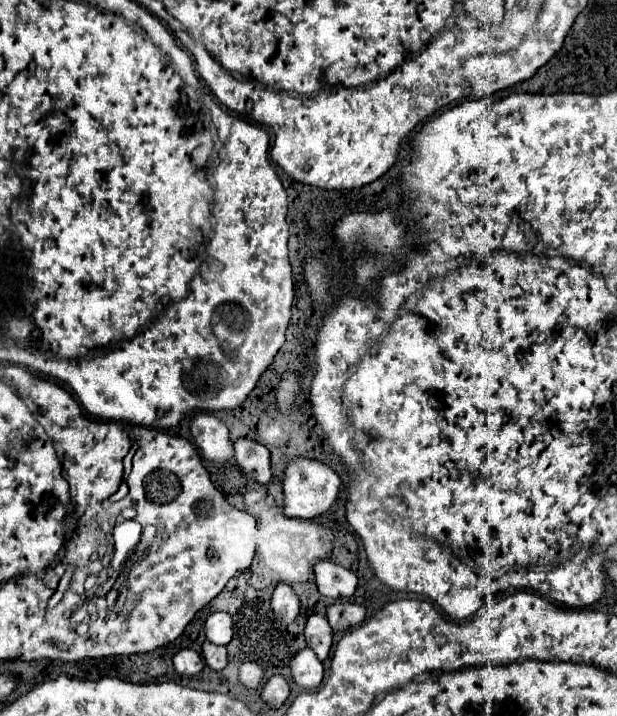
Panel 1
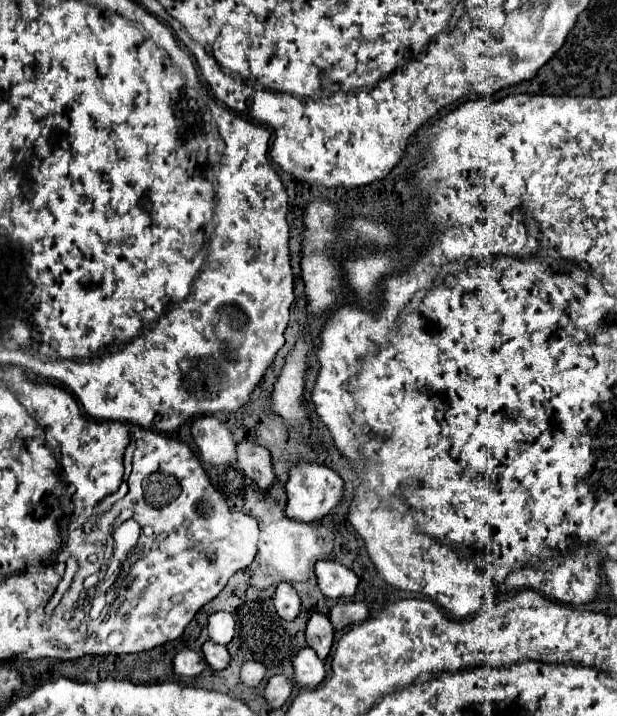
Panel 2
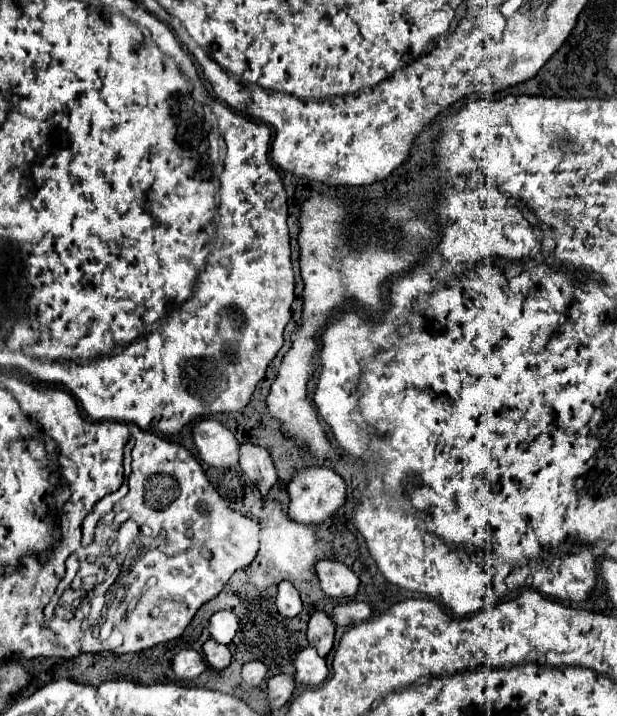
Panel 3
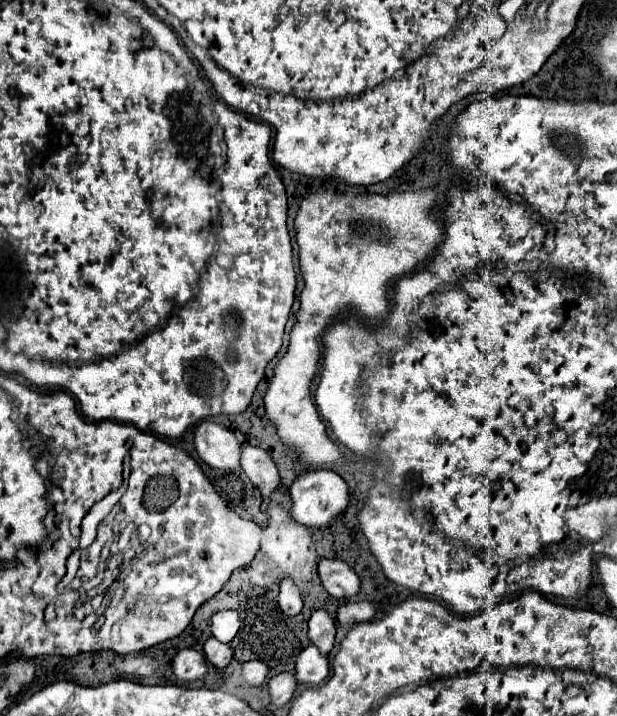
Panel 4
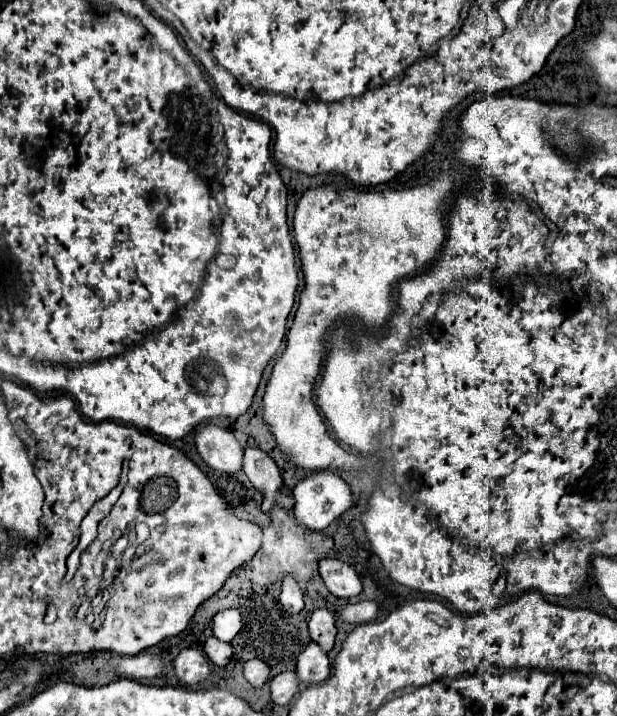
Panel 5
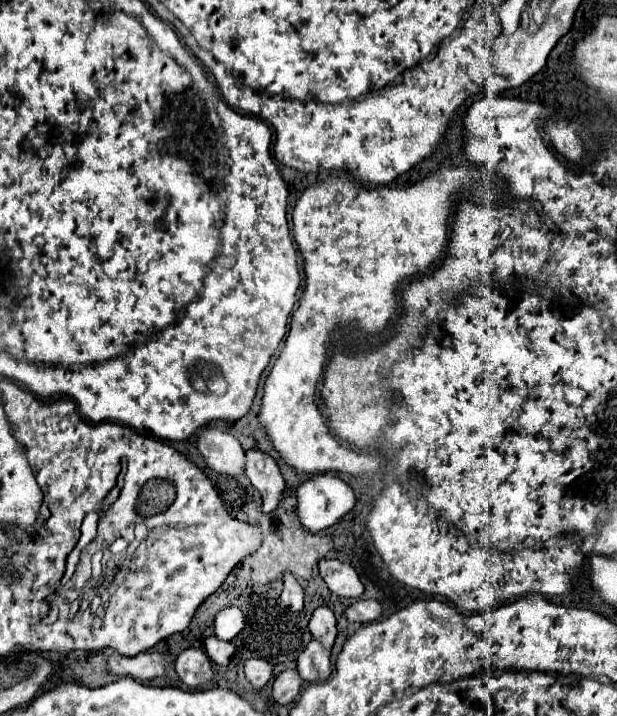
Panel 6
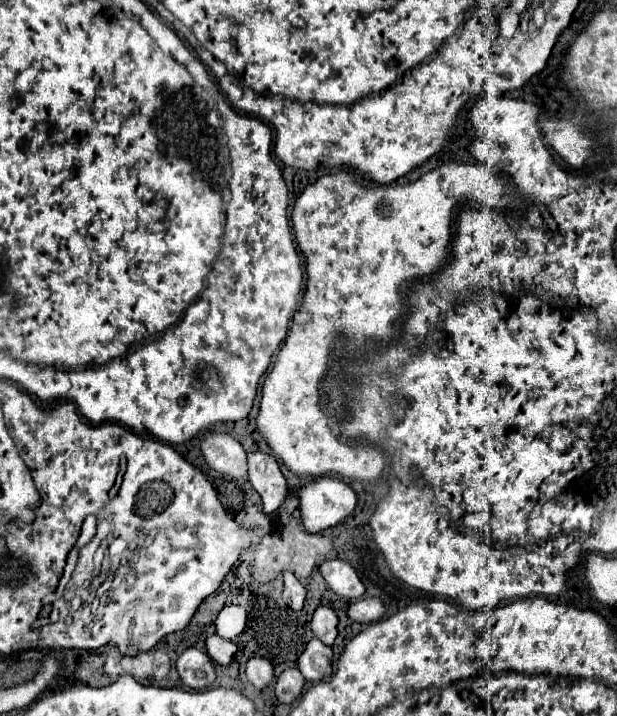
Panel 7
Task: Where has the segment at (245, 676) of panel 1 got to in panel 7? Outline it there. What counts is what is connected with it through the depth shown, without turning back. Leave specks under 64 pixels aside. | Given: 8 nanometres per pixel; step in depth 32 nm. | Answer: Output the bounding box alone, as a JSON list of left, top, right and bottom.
[246,658,274,690]

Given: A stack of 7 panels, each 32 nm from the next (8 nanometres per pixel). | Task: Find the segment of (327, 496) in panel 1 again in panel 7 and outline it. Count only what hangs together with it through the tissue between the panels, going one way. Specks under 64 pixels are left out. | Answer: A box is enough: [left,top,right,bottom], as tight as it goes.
[298,478,356,532]

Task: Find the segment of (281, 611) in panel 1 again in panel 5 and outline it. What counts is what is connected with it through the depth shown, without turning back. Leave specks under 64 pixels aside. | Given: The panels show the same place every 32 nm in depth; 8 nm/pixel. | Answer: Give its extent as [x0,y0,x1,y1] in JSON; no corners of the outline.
[280,576,304,614]

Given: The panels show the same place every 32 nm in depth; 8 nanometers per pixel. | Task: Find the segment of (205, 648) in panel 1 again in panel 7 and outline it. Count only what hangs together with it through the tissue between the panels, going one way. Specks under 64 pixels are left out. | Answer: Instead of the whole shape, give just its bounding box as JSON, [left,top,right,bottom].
[206,634,238,666]

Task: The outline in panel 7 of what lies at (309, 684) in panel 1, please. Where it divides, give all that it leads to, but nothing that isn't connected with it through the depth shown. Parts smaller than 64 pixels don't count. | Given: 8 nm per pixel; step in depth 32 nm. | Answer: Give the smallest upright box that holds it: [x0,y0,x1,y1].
[298,638,334,682]

